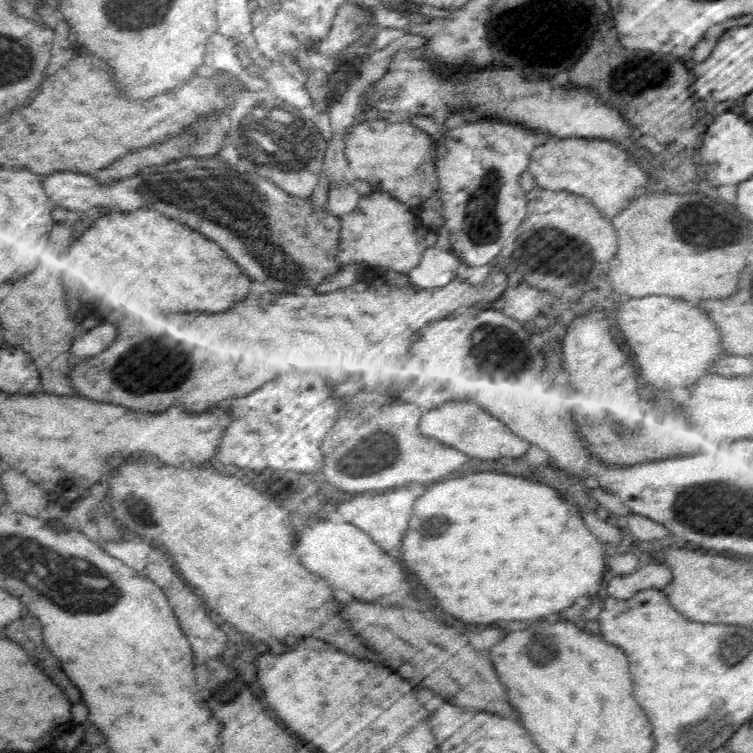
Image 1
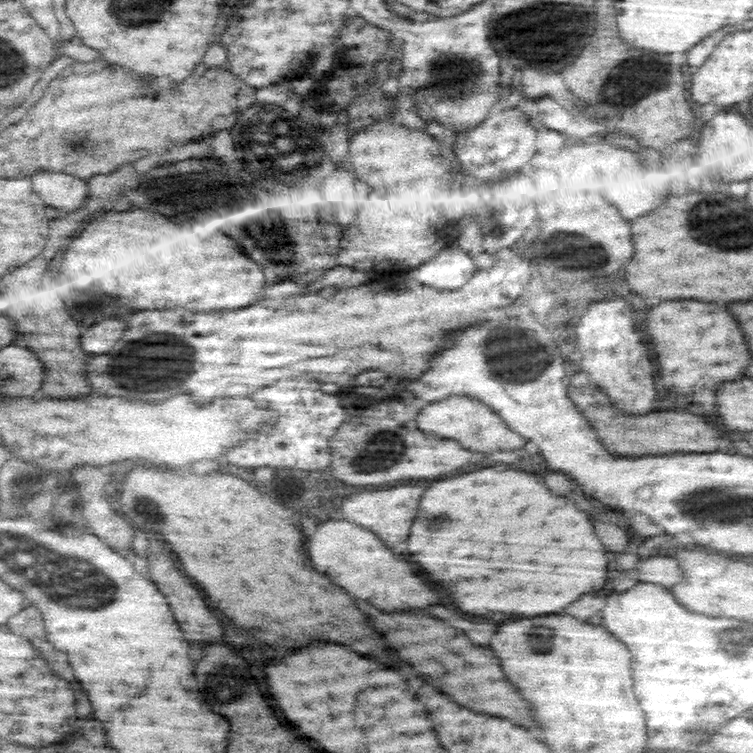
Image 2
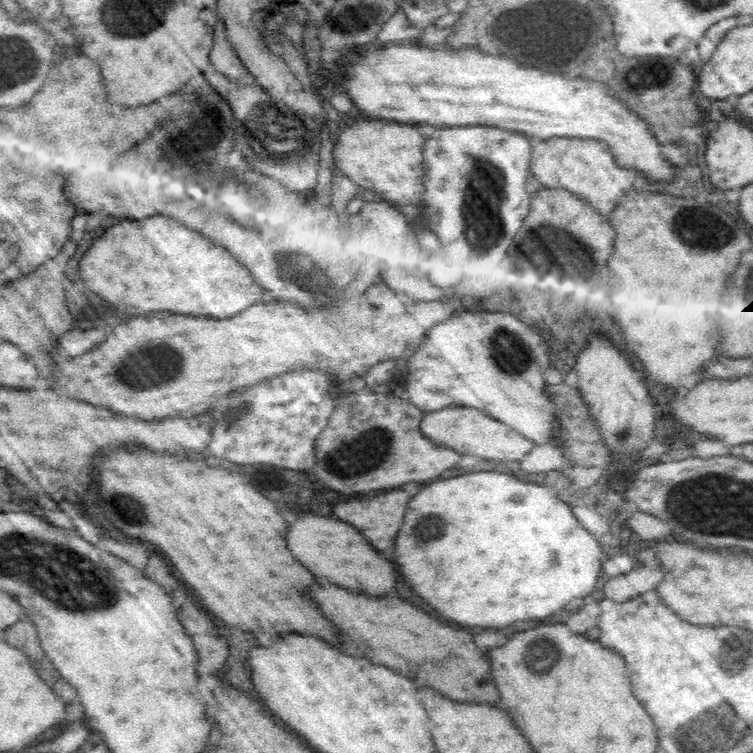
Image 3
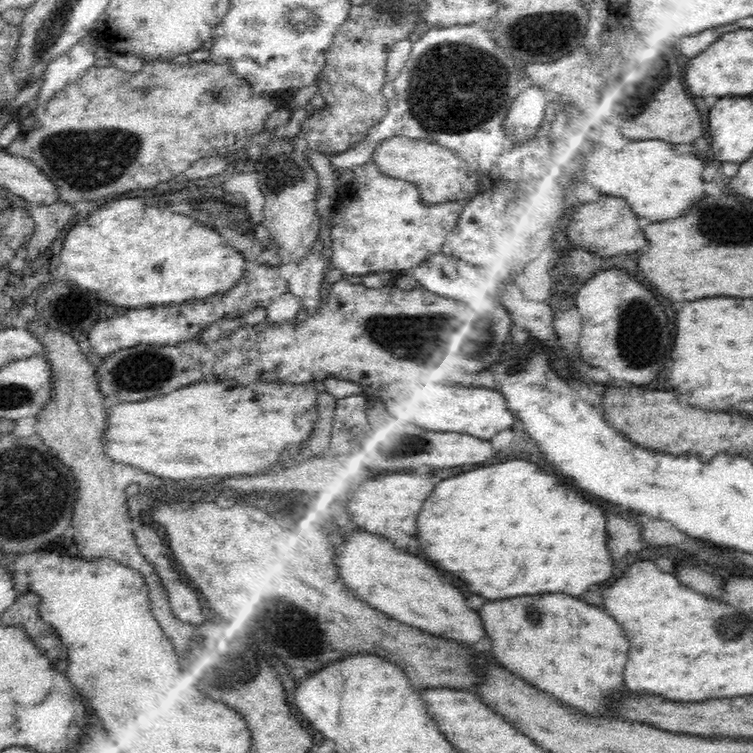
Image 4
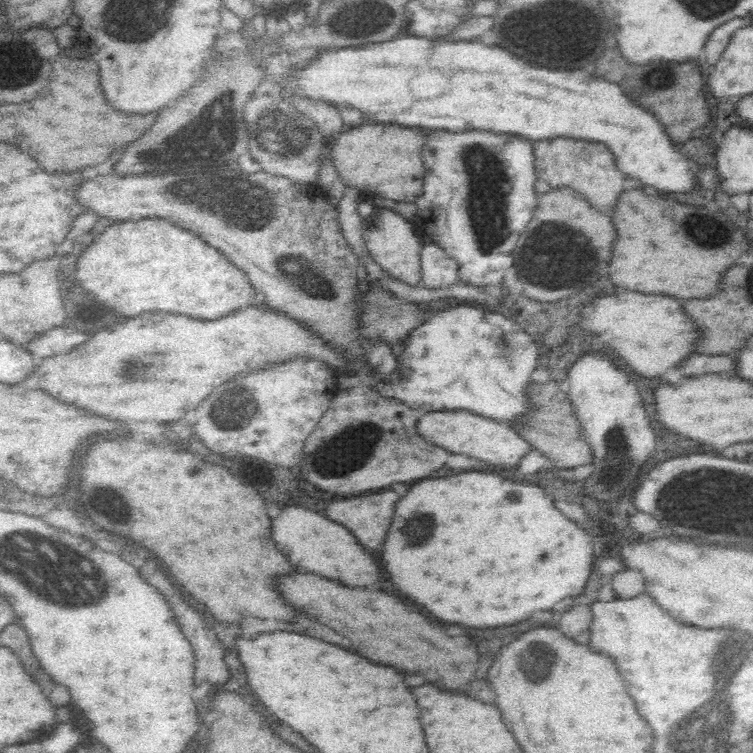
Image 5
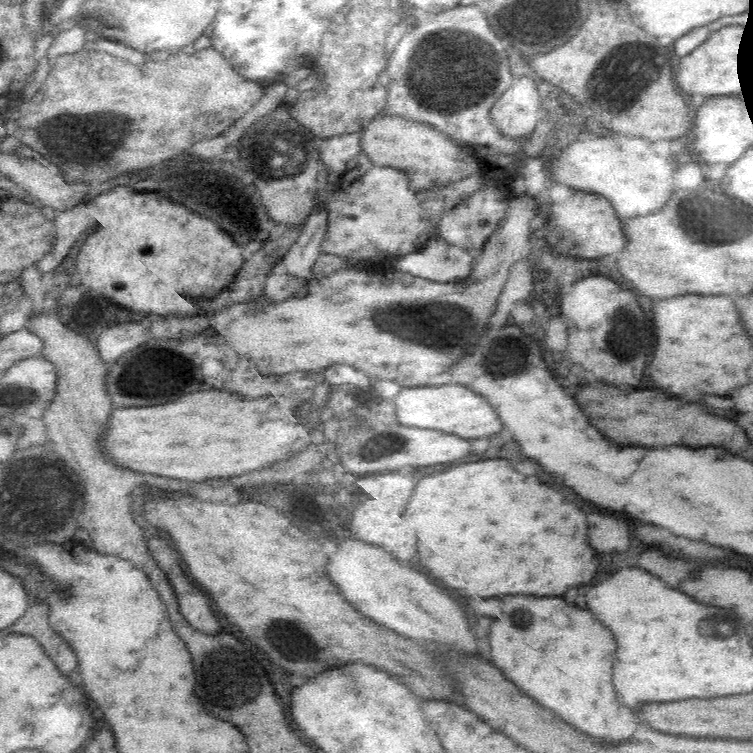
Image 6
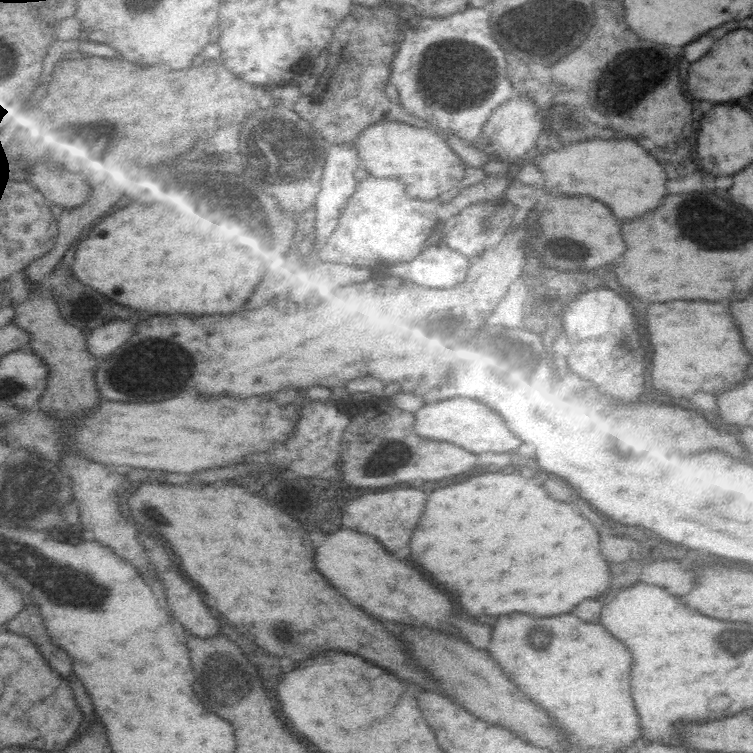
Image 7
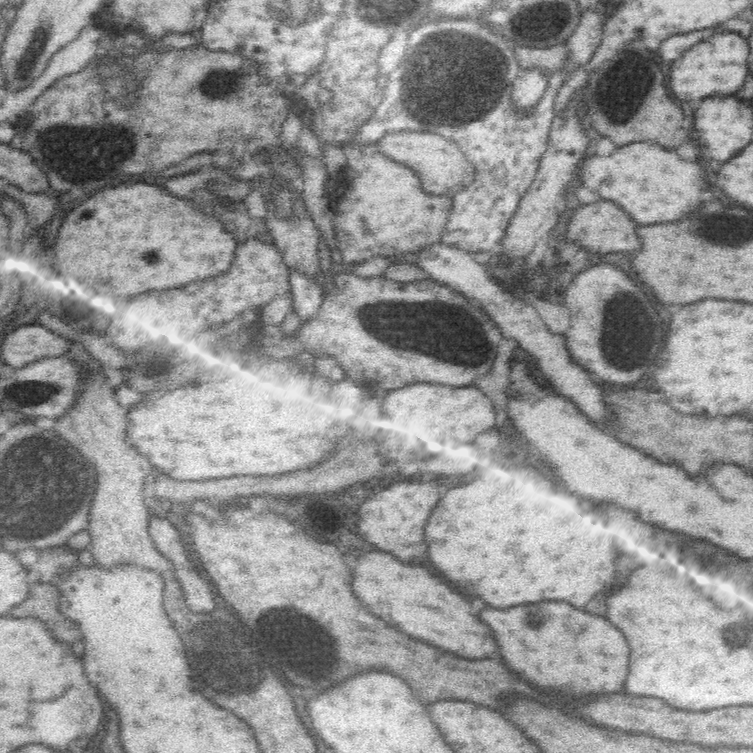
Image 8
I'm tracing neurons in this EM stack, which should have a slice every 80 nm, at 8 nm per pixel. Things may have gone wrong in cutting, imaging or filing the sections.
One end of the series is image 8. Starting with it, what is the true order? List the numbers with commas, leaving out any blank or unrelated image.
8, 4, 6, 7, 2, 1, 3, 5

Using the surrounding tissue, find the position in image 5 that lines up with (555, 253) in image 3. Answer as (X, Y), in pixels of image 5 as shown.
(561, 253)

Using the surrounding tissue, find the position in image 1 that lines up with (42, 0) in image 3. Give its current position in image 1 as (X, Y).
(41, 0)

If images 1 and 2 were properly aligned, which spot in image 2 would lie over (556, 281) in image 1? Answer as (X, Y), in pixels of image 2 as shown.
(570, 282)

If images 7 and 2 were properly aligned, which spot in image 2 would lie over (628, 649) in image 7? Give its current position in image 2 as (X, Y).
(629, 645)

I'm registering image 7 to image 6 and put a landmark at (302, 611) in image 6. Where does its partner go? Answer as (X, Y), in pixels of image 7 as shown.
(299, 605)

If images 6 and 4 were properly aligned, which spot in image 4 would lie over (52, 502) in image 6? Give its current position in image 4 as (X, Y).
(38, 499)

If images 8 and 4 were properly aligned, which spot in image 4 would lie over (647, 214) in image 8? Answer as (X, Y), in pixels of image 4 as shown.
(659, 212)

